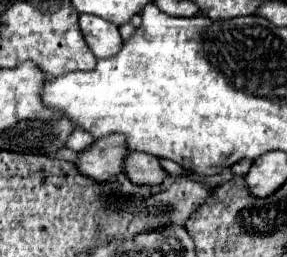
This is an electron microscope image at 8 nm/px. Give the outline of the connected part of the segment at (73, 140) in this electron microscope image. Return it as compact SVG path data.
M76 128L70 136L68 136L68 142L66 142L66 148L70 148L70 150L76 150L76 152L80 152L80 150L84 150L84 148L88 148L92 142L94 142L96 138L94 136L90 136L88 132L84 132L84 130L80 130L80 128Z

